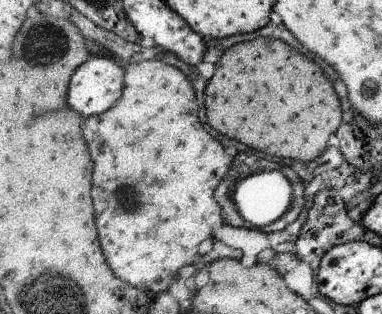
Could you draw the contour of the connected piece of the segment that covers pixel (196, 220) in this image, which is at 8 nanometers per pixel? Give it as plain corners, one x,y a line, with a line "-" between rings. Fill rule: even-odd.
138,60
136,63
130,61
130,65
126,69
126,84
125,96
117,102
117,106
104,112
101,116
95,115
87,118
87,124
84,126
85,136
89,140
89,146
93,148
93,158
97,166
97,176
95,176
96,217
105,254
108,256
117,276
137,288
154,292
156,296
168,290
173,278
177,276
179,268
193,262
193,256
197,254
197,246
211,236
211,228
215,224
223,222
221,220
221,208
215,202
213,192
215,192
217,184
223,180
223,176
227,174
227,170
231,166
231,158
225,156
225,150
219,144
219,140
215,140
199,122
199,106
195,100
195,90
181,70
177,70
175,66
169,66
165,62
159,62
159,60

